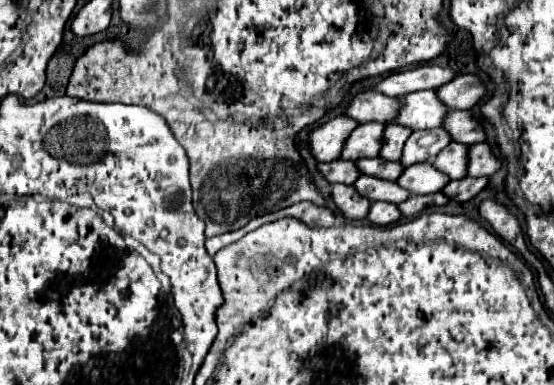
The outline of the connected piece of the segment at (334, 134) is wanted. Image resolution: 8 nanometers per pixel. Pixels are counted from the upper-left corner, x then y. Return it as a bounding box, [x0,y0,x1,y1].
[310,116,360,162]

